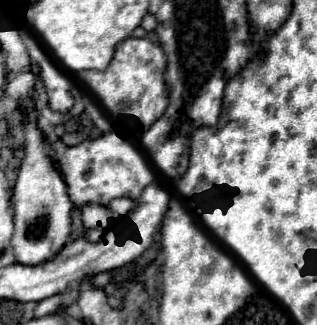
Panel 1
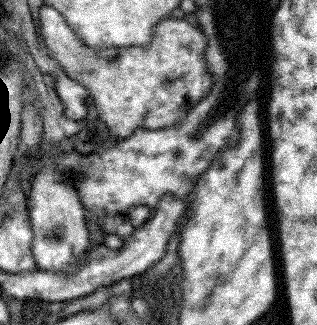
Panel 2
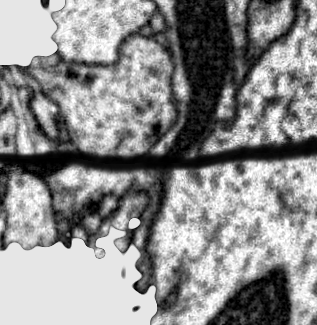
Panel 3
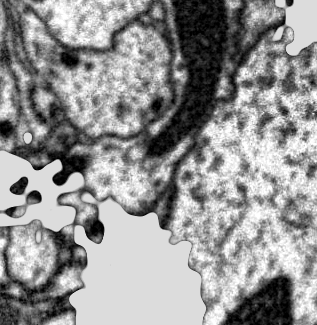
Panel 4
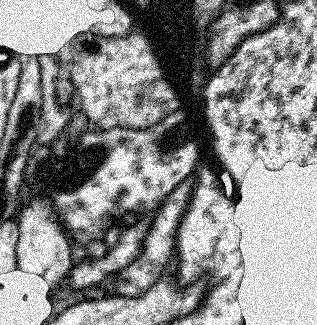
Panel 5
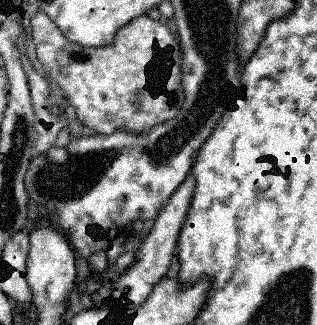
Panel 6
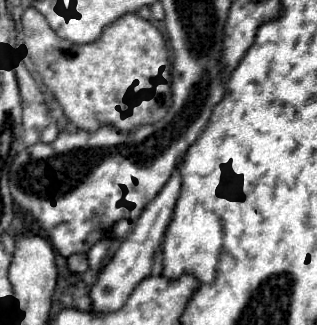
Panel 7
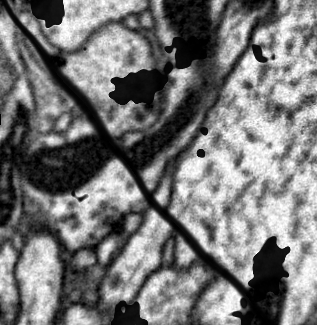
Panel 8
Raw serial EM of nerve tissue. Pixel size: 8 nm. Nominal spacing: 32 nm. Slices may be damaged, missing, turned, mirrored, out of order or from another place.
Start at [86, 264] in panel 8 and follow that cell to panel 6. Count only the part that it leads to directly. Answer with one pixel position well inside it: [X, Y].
[99, 261]

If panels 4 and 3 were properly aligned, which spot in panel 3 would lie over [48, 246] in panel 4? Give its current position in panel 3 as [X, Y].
[46, 230]

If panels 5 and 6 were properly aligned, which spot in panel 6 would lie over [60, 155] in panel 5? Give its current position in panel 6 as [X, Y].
[60, 164]

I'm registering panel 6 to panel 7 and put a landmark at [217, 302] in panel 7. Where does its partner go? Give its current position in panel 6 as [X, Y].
[236, 298]

